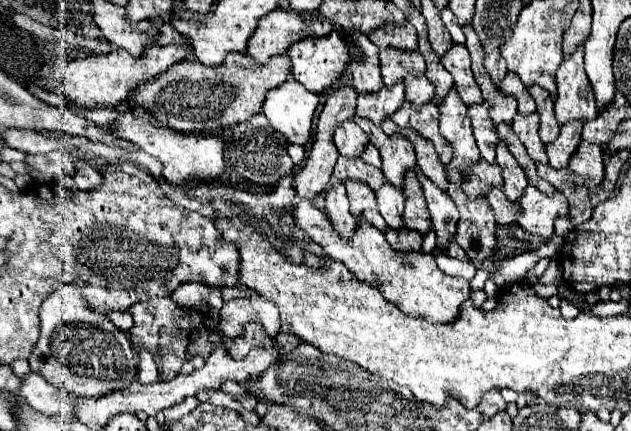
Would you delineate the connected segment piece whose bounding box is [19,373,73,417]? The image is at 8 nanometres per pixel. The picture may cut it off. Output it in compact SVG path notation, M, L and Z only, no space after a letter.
M29 373L23 381L23 385L19 387L19 395L27 399L27 403L35 409L39 409L45 415L69 415L71 413L71 405L67 405L67 401L61 401L55 397L55 387L47 385L47 381L43 377L39 377L37 373Z

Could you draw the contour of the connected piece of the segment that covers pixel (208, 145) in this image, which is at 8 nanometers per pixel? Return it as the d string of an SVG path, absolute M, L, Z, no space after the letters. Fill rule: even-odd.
M125 111L119 119L115 119L109 127L109 133L131 141L151 157L159 159L163 163L163 177L179 187L191 187L191 179L215 179L223 173L223 139L217 135L205 135L205 133L183 133L169 127L157 127L151 125L151 121L145 121L141 117L135 117L133 111Z

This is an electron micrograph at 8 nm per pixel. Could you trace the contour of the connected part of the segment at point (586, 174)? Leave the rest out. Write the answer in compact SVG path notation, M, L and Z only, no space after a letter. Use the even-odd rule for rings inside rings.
M581 141L571 157L569 169L581 175L585 185L595 191L603 181L603 147L587 145L587 141Z

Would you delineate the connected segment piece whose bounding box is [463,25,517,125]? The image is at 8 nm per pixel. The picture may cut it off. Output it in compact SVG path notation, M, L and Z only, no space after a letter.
M465 25L463 33L467 37L465 45L471 53L471 69L473 69L475 81L483 93L483 101L489 105L489 117L491 117L493 125L499 125L499 123L511 125L511 121L517 113L515 99L505 97L499 89L495 89L495 85L491 85L491 77L487 77L487 69L483 69L483 47L479 45L479 39L475 37L475 31L471 29L471 25Z

